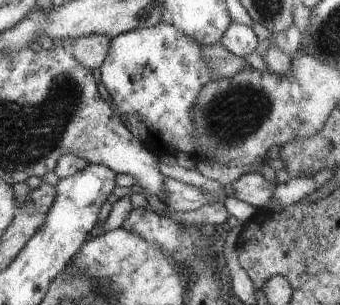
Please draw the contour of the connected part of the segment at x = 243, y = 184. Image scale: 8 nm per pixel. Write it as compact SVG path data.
M260 173L243 174L233 183L234 197L254 207L262 206L272 196L277 183L268 185Z

